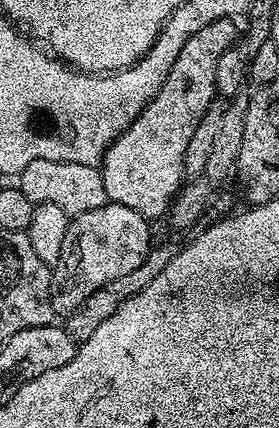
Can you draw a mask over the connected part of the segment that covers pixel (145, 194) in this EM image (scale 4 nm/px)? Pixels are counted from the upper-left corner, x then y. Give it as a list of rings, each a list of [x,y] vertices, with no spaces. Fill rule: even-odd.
[[[228,18],[209,22],[209,26],[201,26],[201,30],[197,30],[197,34],[193,34],[193,38],[189,38],[189,42],[181,46],[181,54],[177,54],[165,82],[159,87],[155,97],[144,106],[138,118],[107,147],[101,161],[101,171],[105,194],[110,203],[129,206],[129,210],[137,210],[137,214],[148,218],[168,215],[185,180],[183,155],[188,149],[189,140],[193,137],[202,116],[206,114],[211,100],[217,96],[215,91],[217,62],[221,62],[221,54],[225,54],[225,50],[229,50],[236,43],[235,22],[234,19]]]

